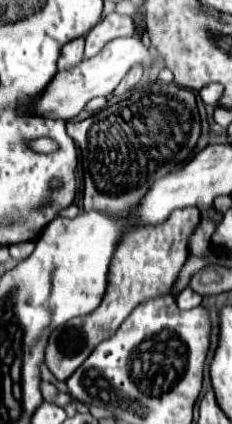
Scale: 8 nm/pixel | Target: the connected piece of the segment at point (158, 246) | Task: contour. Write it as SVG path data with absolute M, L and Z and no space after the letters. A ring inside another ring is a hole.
M182 208L182 210L174 210L168 216L168 222L162 222L160 226L136 226L136 230L128 230L128 234L124 234L124 240L120 240L120 246L116 248L116 254L112 256L112 266L108 268L108 290L104 292L104 298L100 302L100 306L96 308L94 314L88 314L84 318L72 318L70 322L66 322L64 326L52 330L50 338L48 338L48 346L46 346L46 364L50 368L50 372L58 378L58 380L66 380L88 356L90 352L106 338L110 338L120 324L130 316L130 312L144 300L148 298L156 298L162 294L170 294L170 288L180 272L180 268L184 266L186 258L188 258L188 238L192 236L192 232L198 228L200 224L200 212L198 208Z

